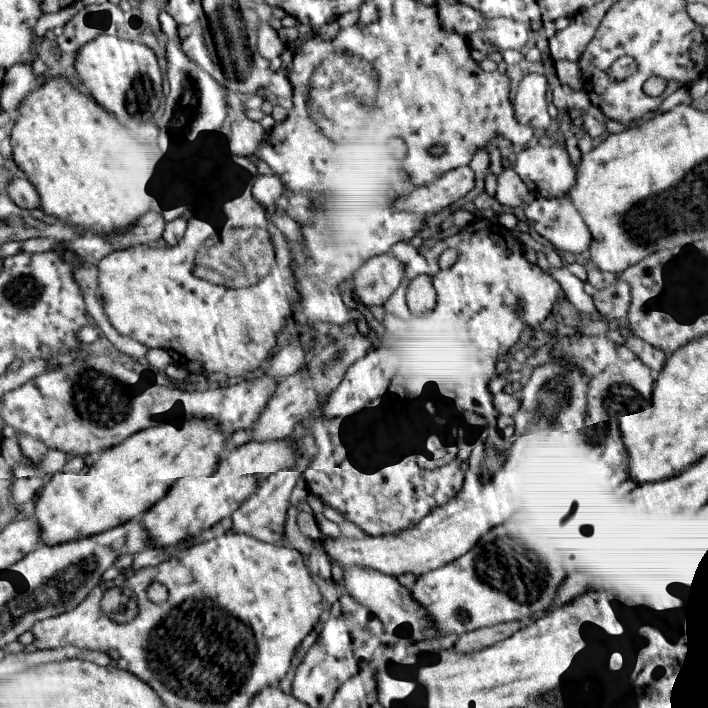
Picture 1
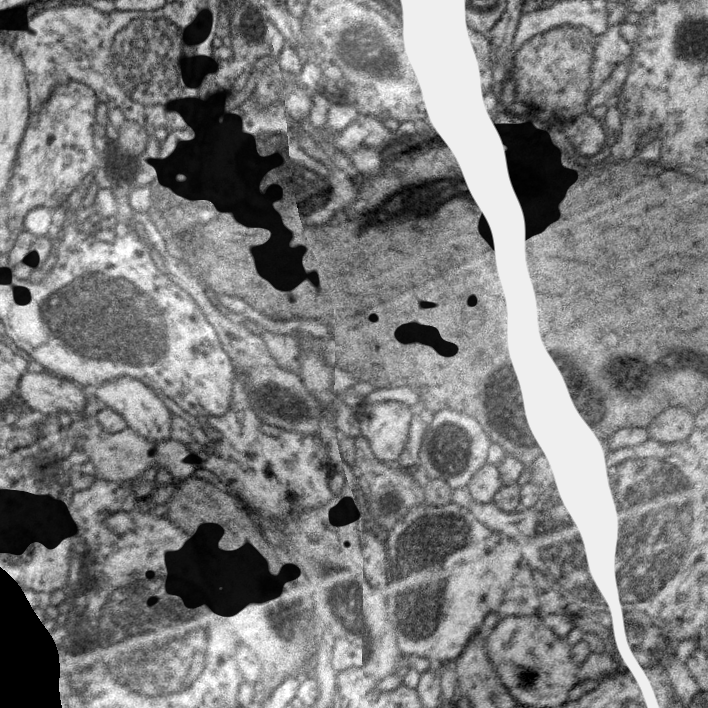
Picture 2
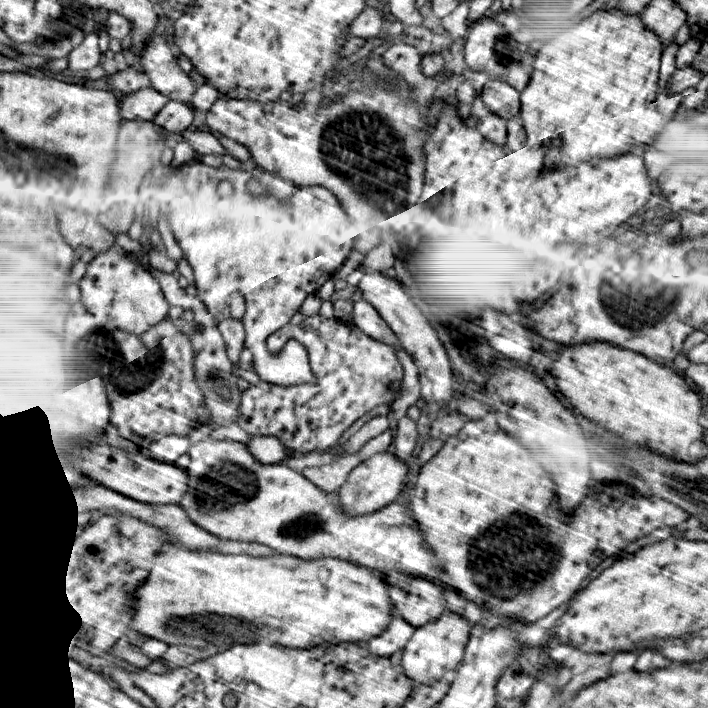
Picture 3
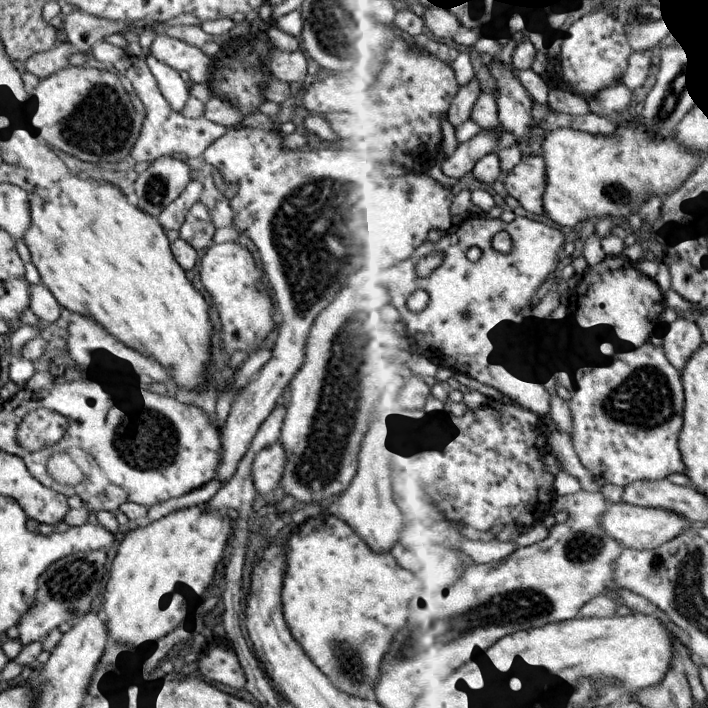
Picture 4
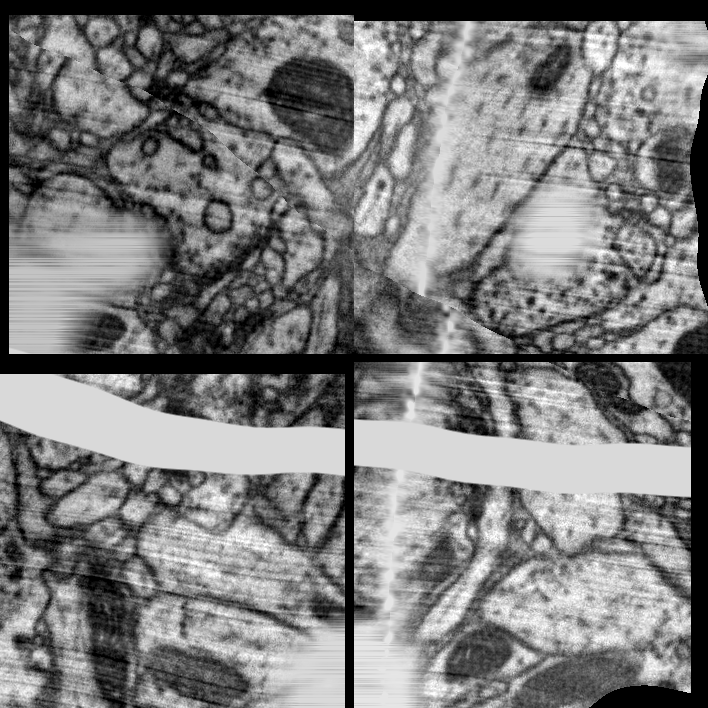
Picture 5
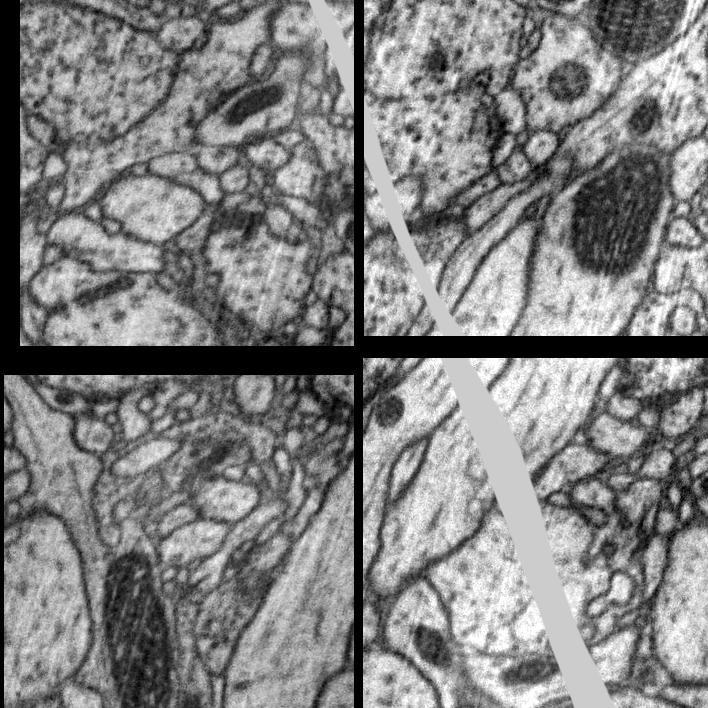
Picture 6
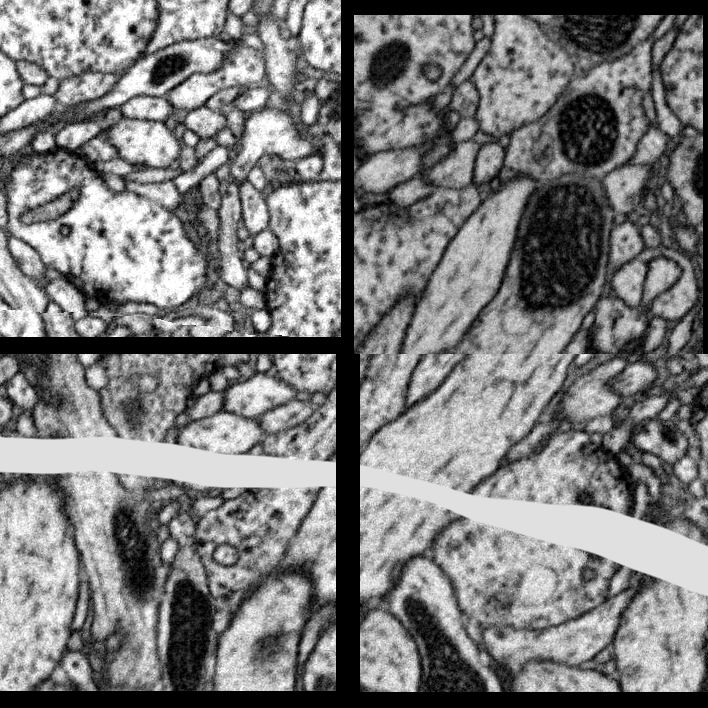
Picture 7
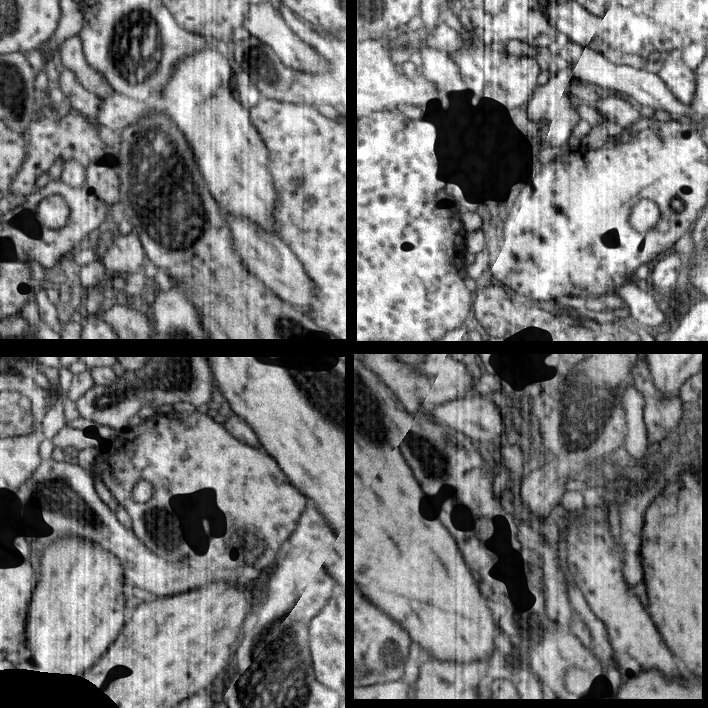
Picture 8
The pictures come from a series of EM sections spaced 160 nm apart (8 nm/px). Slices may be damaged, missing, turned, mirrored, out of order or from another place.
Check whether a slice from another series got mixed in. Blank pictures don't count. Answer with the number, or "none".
2

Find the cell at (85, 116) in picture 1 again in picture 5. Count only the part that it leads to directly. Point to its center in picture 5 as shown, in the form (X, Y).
(513, 115)

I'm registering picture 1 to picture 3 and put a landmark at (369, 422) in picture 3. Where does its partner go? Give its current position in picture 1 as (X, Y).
(346, 512)

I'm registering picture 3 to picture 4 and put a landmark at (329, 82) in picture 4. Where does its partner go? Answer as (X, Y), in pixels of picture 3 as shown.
(324, 5)

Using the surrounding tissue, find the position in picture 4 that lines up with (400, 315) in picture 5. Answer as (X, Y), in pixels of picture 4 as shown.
(289, 419)

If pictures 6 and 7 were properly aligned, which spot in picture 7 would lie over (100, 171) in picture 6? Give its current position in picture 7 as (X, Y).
(77, 103)

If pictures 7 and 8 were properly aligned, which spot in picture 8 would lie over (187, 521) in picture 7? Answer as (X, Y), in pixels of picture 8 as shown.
(527, 481)

